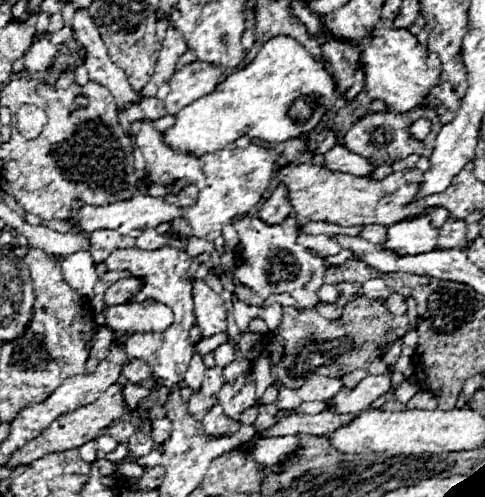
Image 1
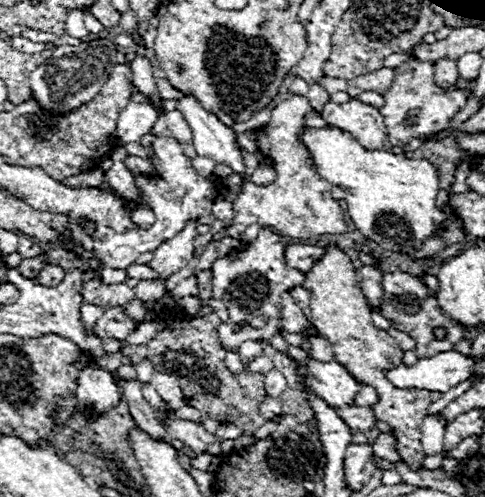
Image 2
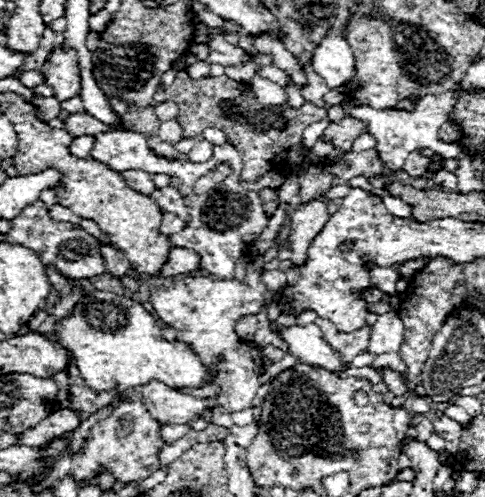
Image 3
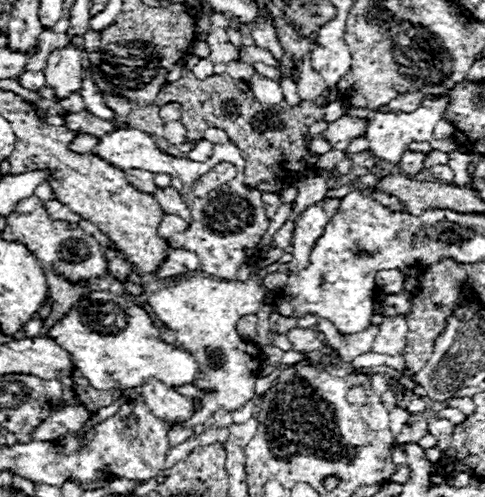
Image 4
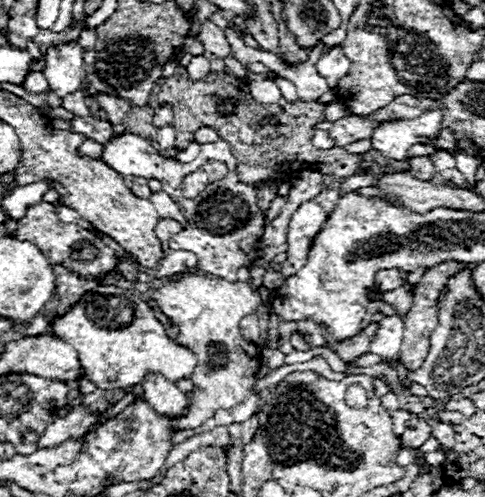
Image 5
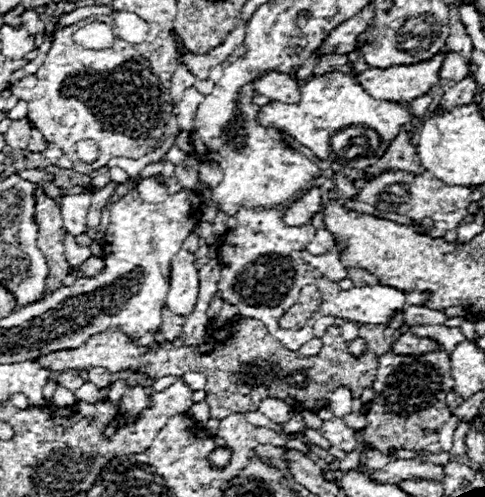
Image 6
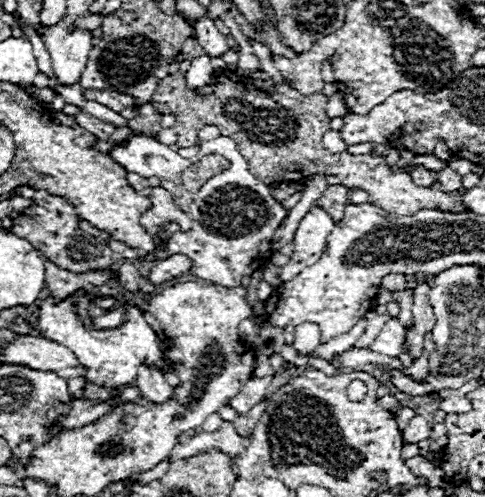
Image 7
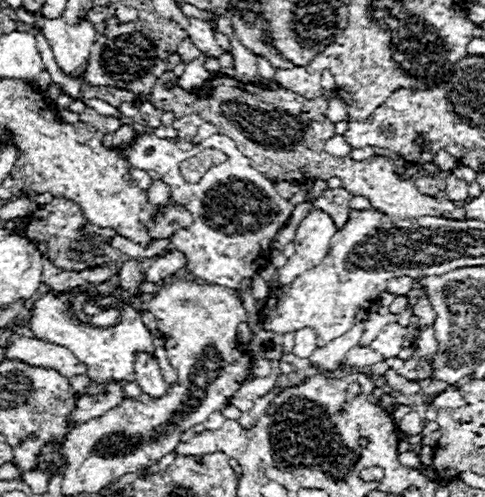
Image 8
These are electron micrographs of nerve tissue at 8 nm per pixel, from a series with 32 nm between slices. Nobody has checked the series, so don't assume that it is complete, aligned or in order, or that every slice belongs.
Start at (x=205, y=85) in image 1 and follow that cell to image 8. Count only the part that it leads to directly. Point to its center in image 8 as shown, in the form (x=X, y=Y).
(x=148, y=374)

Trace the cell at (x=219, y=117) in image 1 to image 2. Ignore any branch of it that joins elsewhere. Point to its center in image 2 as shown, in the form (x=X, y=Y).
(x=378, y=181)

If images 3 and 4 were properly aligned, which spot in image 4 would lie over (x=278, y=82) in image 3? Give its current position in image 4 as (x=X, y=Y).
(x=277, y=82)

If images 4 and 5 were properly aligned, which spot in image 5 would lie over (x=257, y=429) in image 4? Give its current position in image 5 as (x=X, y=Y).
(x=257, y=431)

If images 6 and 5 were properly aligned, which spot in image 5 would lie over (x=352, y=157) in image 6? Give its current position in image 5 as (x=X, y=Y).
(x=115, y=296)

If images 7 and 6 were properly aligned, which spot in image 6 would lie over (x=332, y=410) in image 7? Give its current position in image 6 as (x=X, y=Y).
(x=105, y=125)

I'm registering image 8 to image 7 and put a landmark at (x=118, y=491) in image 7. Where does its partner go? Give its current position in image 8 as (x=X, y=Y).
(x=120, y=487)

